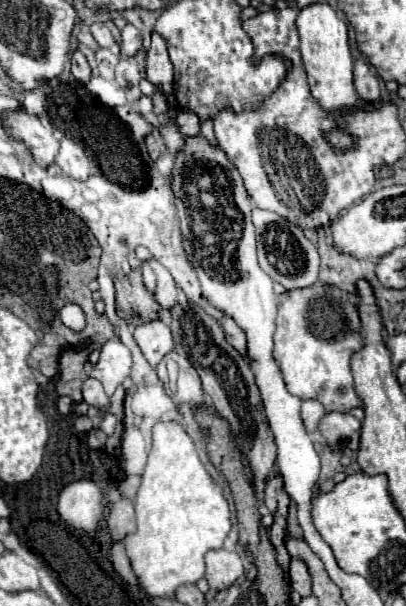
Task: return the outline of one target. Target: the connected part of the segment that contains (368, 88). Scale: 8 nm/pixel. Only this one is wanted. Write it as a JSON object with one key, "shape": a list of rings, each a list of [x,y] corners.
{"shape":[[[364,59],[354,61],[354,85],[364,103],[374,103],[380,99],[380,87],[376,75],[370,71],[370,65]]]}

